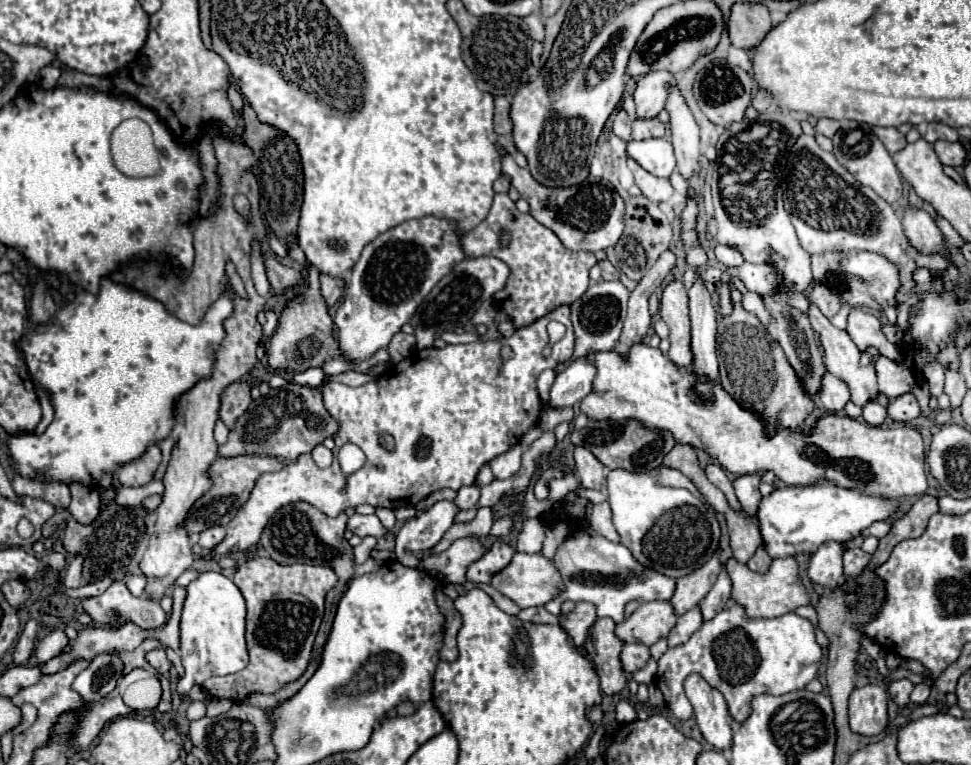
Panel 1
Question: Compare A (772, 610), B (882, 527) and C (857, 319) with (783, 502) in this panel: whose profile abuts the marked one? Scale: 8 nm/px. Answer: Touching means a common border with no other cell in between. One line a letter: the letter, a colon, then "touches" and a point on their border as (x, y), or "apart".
A: touches (785, 556)
B: touches (871, 524)
C: apart

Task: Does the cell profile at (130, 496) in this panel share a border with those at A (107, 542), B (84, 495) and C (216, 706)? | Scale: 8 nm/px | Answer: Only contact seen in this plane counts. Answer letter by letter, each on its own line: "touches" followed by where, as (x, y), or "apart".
A: touches (120, 504)
B: apart
C: apart

